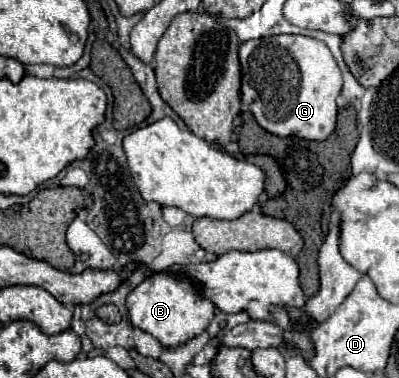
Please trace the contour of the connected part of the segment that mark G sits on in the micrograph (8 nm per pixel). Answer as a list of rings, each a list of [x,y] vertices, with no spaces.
[[[266,36],[258,40],[246,40],[240,44],[240,68],[242,88],[240,100],[254,114],[256,122],[270,134],[276,136],[298,136],[304,140],[326,140],[336,126],[336,96],[342,88],[342,74],[336,66],[330,50],[324,42],[308,36]]]

